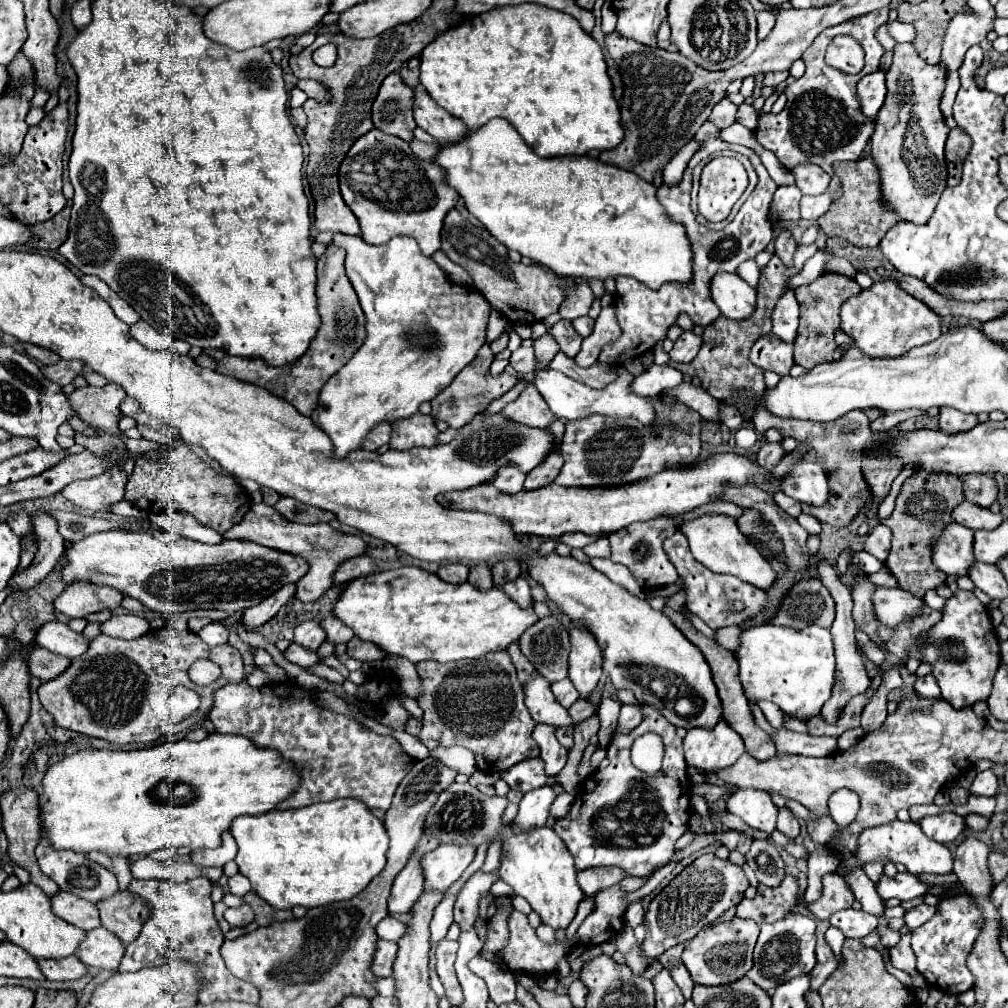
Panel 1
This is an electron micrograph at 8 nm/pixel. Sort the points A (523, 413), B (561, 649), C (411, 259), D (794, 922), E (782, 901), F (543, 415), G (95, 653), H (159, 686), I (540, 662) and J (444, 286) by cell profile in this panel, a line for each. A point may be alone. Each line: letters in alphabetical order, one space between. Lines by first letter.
A F
B I
C J
D
E
G H

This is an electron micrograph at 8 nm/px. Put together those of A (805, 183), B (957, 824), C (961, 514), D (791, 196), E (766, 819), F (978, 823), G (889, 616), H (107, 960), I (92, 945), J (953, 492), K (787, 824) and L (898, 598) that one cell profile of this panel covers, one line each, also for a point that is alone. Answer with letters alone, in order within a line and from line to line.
A
B
C
D
E
F
G L
H I
J
K

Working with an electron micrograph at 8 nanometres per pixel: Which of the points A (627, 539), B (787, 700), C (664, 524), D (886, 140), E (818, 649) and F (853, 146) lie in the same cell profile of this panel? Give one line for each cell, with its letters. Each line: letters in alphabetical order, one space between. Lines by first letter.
A C
B E
D
F

